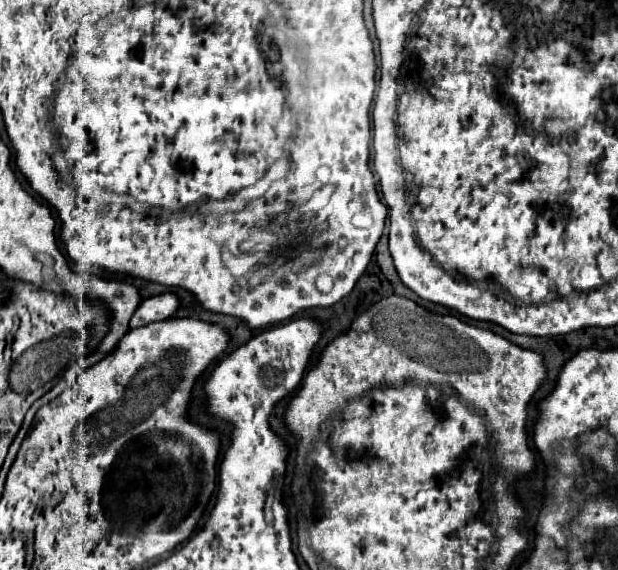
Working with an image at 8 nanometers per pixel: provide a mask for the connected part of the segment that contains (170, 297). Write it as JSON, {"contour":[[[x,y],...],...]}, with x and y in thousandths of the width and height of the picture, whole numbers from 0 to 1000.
{"contour":[[[277,512],[248,519],[248,523],[235,523],[228,526],[228,533],[222,537],[222,547],[215,551],[209,575],[222,575],[222,572],[238,572],[244,565],[261,565],[270,561],[283,544],[290,540],[290,523]]]}

